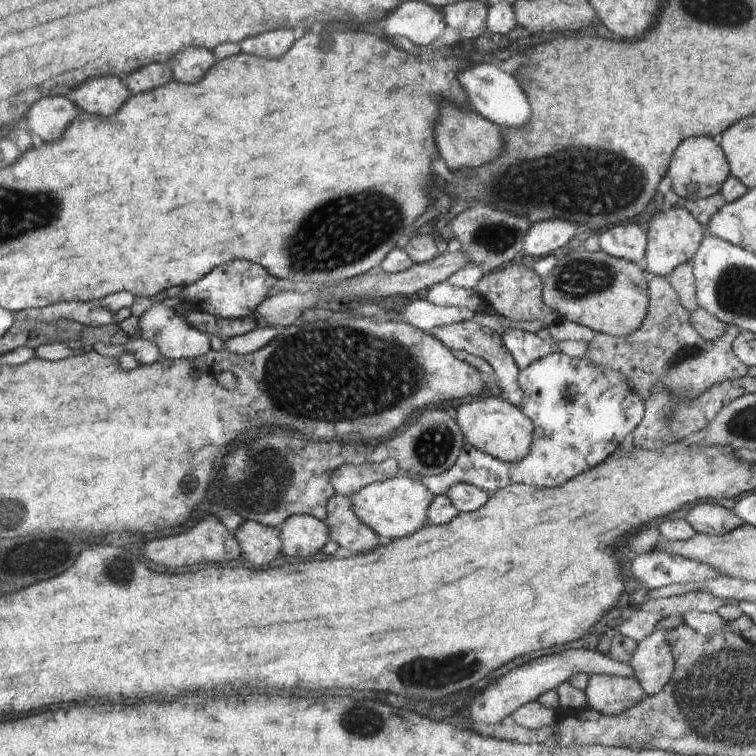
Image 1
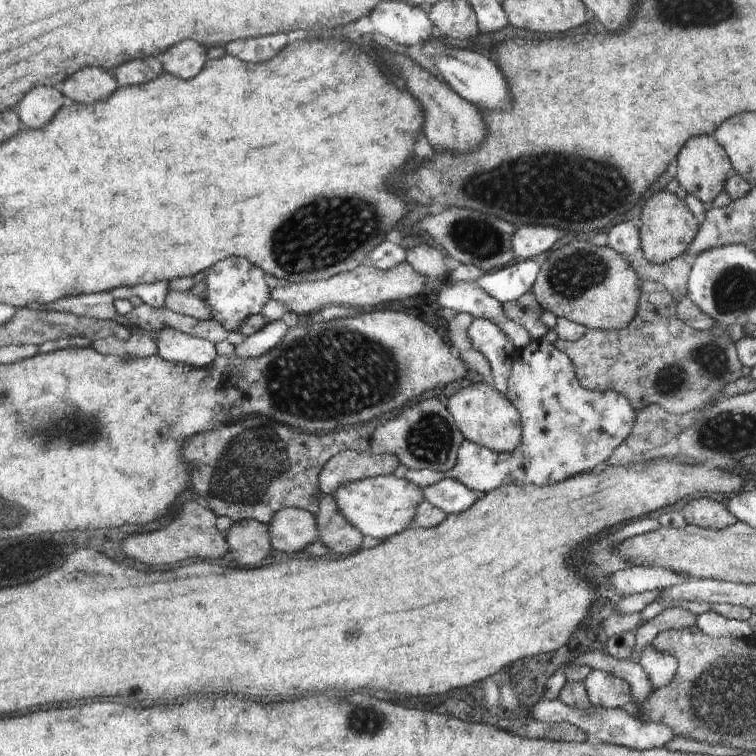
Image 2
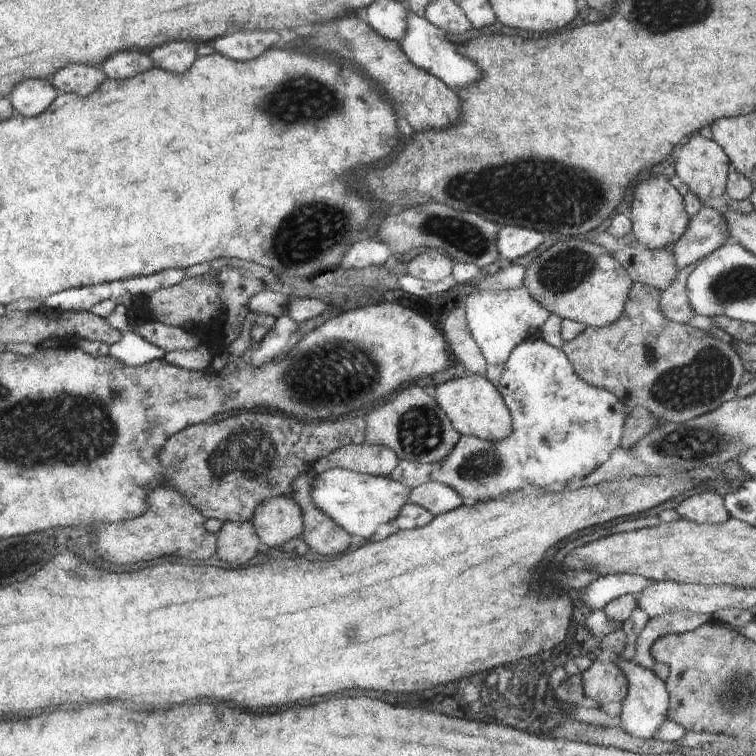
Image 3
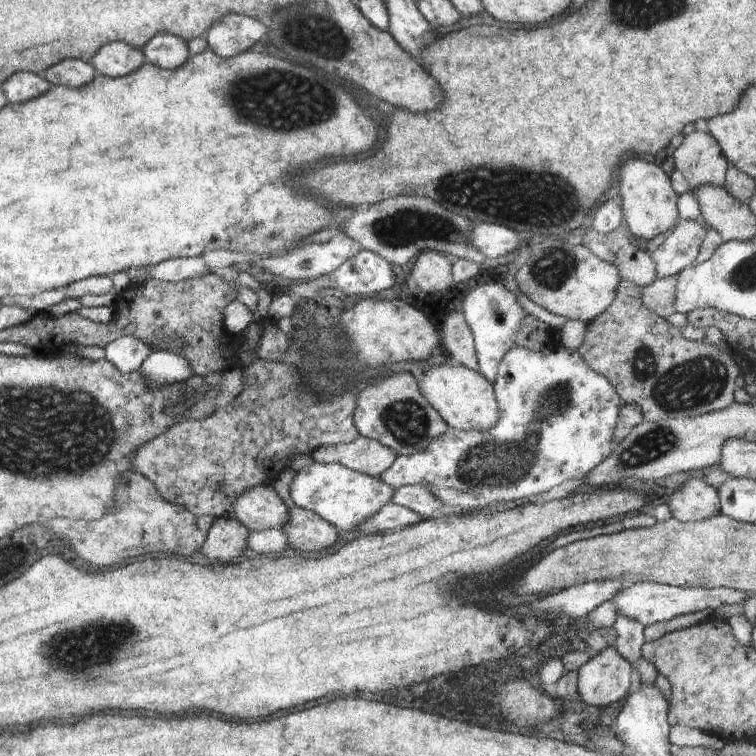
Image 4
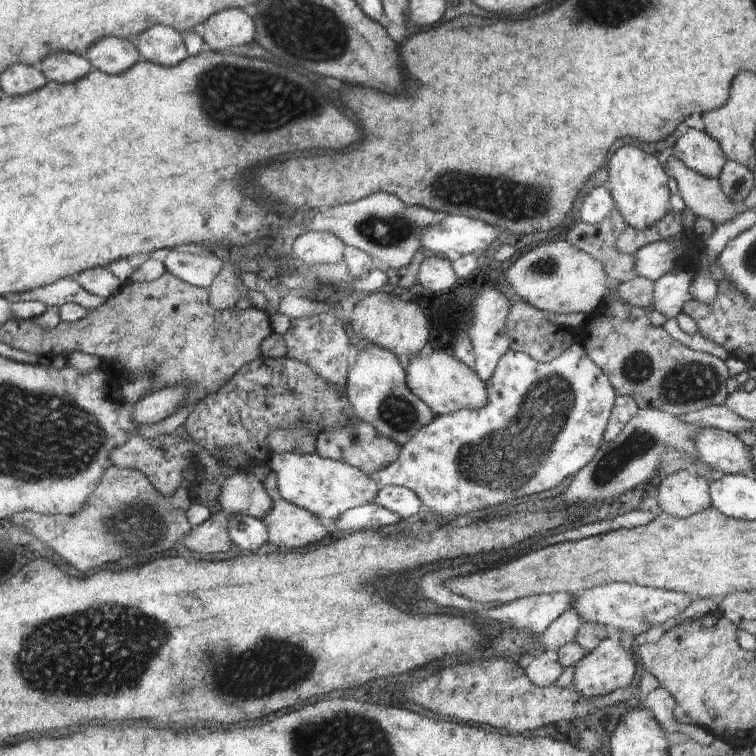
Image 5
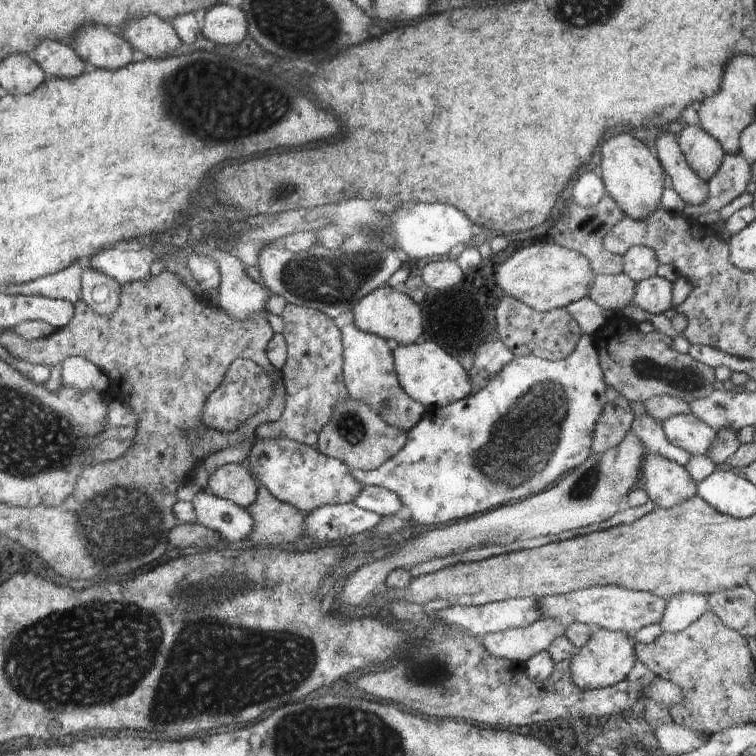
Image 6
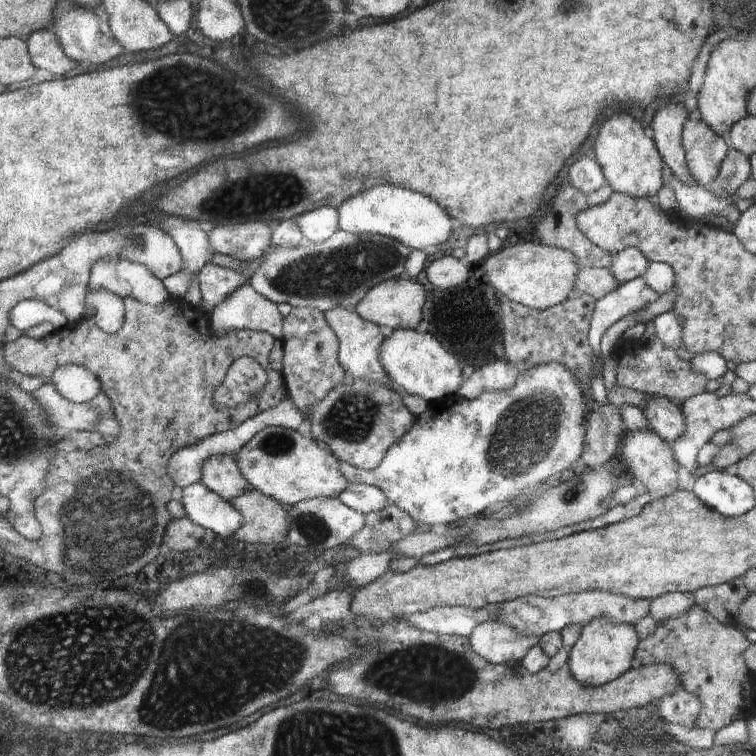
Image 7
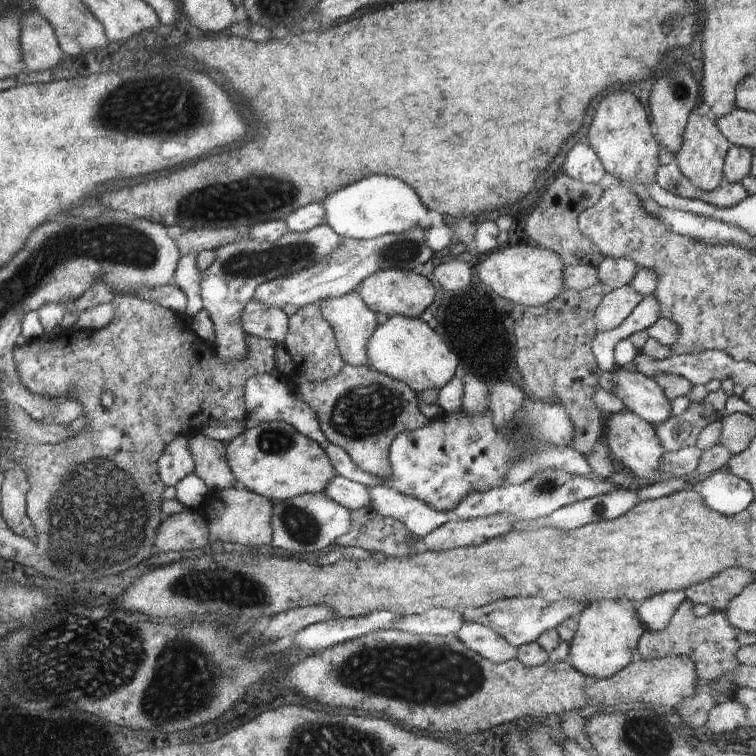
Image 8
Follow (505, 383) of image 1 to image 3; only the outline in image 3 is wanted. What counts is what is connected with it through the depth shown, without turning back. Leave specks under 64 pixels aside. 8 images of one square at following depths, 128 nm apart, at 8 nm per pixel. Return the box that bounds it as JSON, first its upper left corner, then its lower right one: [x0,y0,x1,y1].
[461,288,550,387]

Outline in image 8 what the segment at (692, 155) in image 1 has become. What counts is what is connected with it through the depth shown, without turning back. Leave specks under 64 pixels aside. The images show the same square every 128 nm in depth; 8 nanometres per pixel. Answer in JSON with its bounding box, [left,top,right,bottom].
[673,111,731,191]

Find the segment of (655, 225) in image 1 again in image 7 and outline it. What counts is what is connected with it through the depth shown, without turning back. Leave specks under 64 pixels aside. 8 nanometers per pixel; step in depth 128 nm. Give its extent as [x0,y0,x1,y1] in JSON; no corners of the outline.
[594,114,662,198]

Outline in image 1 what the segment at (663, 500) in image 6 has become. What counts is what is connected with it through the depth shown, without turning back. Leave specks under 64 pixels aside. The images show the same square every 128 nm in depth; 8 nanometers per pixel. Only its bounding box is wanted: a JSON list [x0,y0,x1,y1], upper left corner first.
[686,502,744,536]

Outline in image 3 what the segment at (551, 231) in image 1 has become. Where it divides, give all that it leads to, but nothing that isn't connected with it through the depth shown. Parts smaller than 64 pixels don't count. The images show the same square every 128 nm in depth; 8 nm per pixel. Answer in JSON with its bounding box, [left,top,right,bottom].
[496,225,546,263]

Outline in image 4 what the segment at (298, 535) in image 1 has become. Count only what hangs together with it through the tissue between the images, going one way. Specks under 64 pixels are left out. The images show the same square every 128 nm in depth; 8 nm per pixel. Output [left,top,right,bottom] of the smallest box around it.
[232,484,288,531]

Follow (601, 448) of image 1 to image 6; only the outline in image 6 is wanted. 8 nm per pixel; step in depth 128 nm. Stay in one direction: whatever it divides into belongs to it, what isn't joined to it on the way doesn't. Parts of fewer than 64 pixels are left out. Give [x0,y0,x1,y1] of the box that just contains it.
[351,334,607,526]

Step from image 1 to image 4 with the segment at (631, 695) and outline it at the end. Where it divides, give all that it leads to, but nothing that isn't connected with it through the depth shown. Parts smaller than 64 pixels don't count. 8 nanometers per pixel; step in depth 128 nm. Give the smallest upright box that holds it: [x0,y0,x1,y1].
[577,647,632,710]

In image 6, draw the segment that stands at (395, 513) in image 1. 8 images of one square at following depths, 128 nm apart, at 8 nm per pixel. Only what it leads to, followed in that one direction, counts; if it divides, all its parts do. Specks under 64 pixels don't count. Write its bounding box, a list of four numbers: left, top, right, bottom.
[248,438,364,514]

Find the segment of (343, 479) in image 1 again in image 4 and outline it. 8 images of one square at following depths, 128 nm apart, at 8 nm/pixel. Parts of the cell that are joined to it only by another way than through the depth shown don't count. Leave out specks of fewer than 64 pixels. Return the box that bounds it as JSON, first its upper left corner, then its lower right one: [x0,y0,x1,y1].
[311,435,397,477]

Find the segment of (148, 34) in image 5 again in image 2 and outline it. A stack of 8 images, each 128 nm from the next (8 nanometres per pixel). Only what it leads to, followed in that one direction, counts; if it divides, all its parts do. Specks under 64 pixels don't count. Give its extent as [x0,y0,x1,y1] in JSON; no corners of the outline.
[158,40,206,80]

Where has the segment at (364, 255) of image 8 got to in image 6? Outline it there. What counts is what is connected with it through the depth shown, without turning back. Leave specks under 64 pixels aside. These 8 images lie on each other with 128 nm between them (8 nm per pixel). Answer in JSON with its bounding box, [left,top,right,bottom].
[257,232,409,320]

